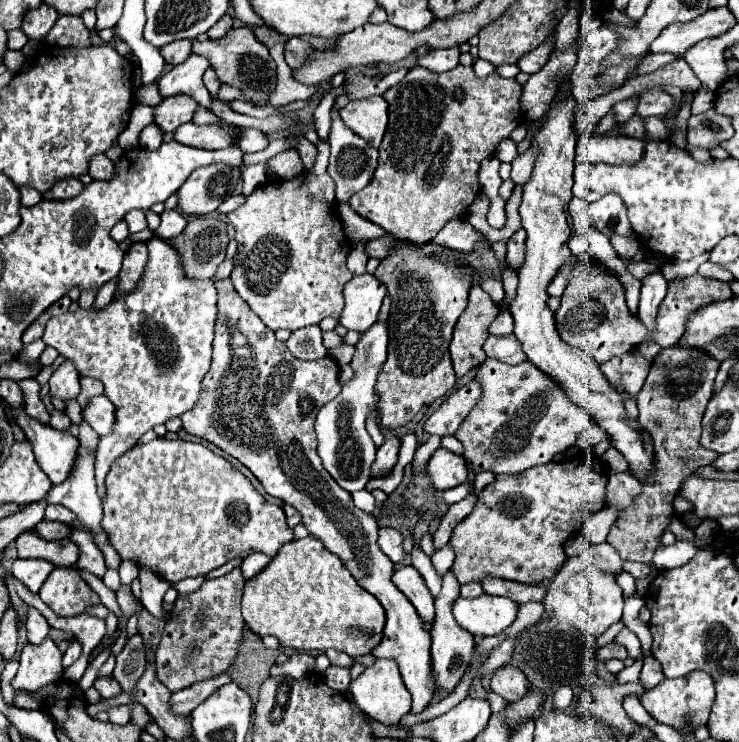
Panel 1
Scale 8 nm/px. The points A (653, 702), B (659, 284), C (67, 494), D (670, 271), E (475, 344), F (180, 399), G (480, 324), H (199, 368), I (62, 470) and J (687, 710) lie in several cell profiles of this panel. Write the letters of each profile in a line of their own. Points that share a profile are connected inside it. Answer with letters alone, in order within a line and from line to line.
A J
B
C
D
E G
F H
I

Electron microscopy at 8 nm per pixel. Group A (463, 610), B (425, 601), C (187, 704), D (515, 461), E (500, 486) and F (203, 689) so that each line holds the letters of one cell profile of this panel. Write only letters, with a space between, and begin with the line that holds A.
A
B
C F
D
E

